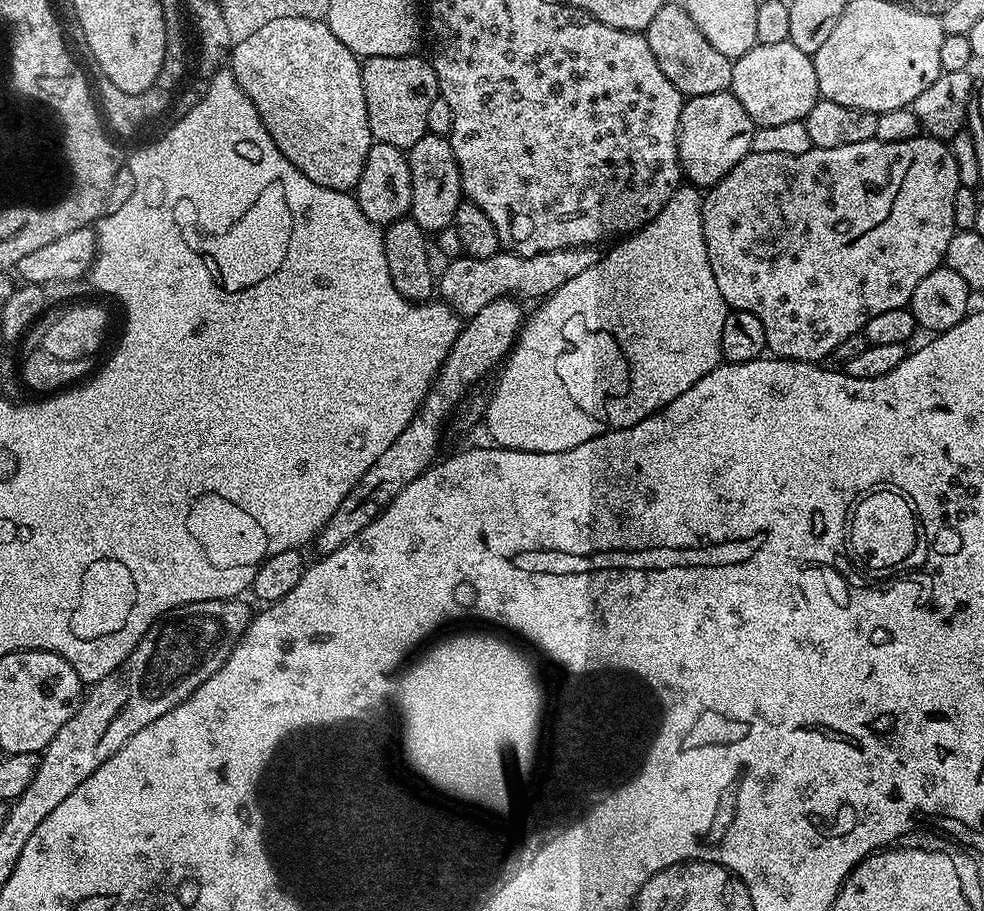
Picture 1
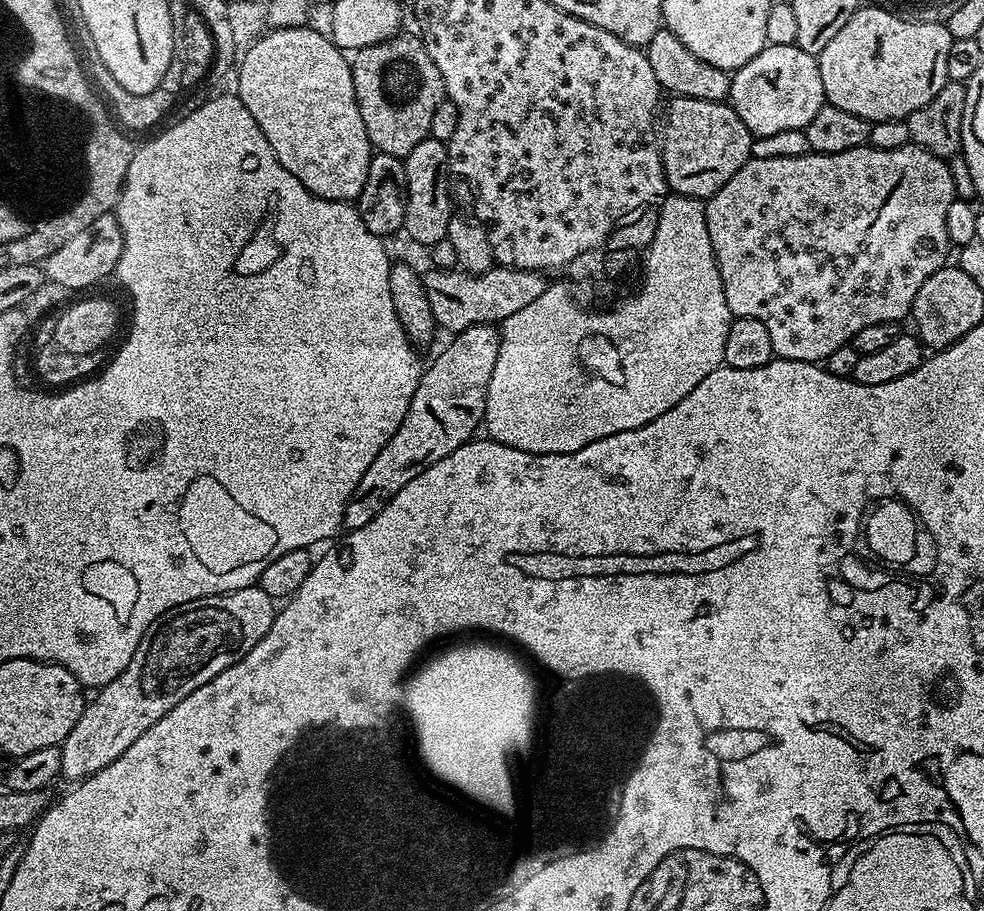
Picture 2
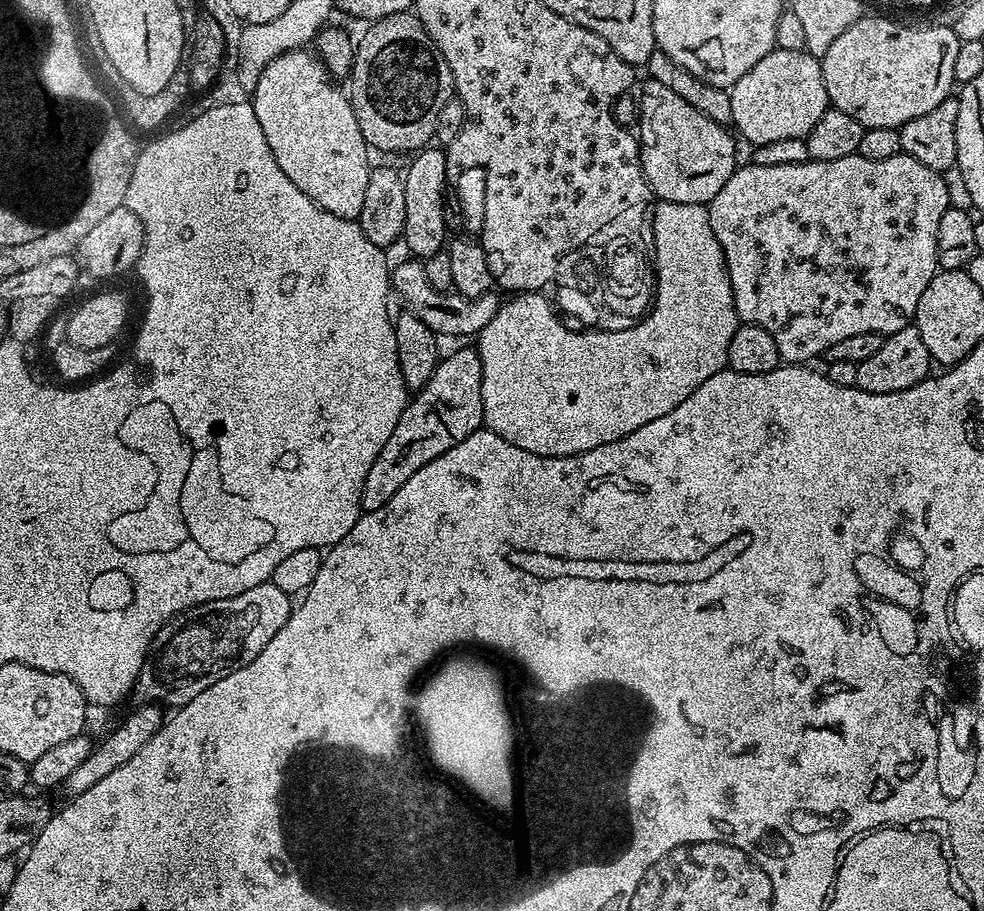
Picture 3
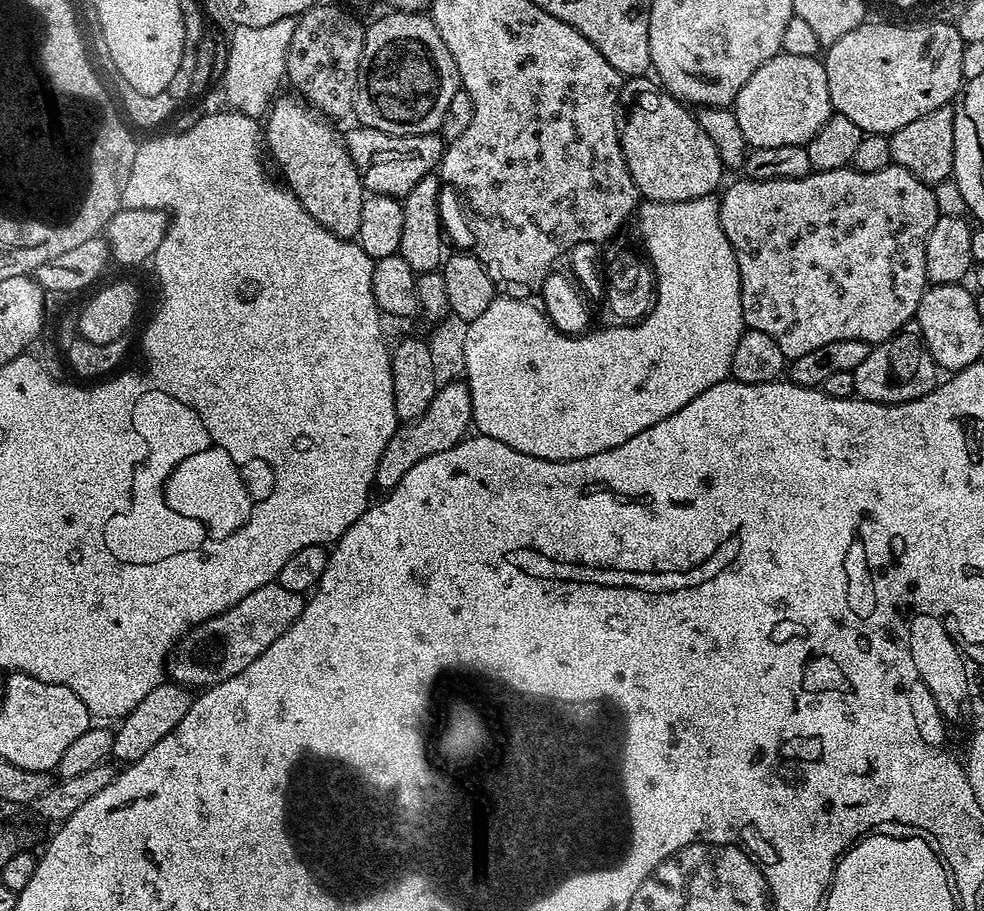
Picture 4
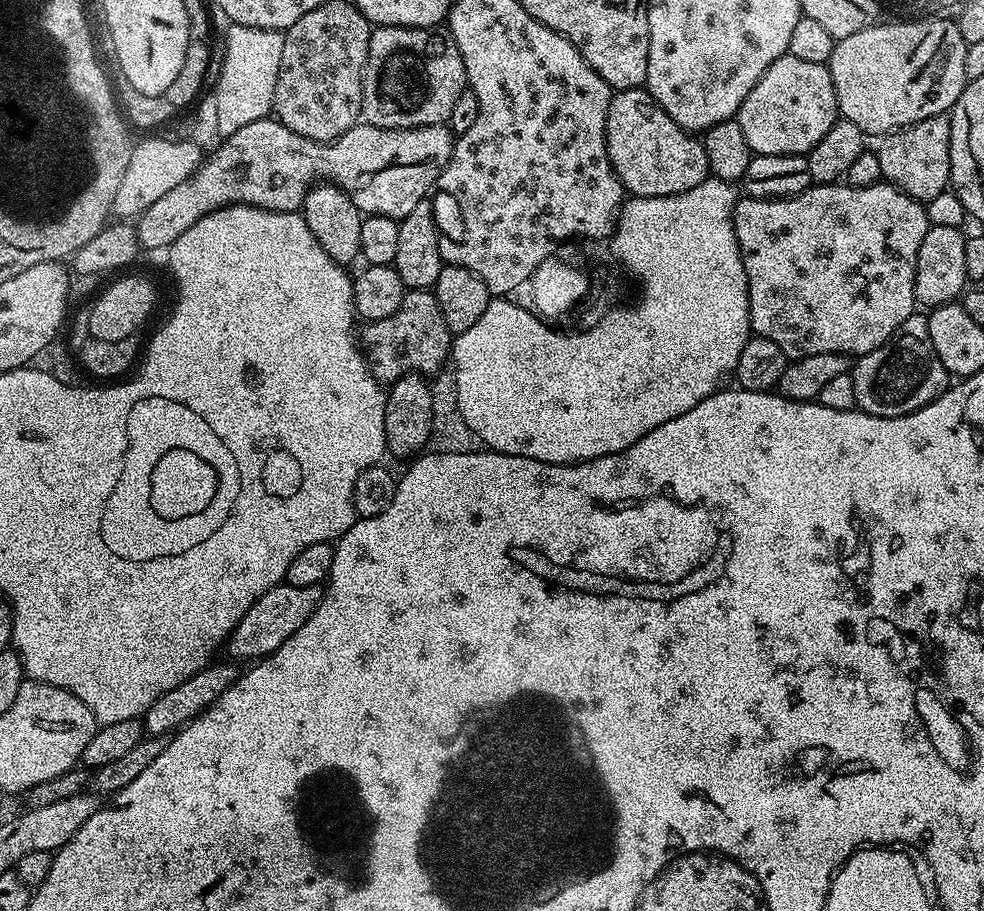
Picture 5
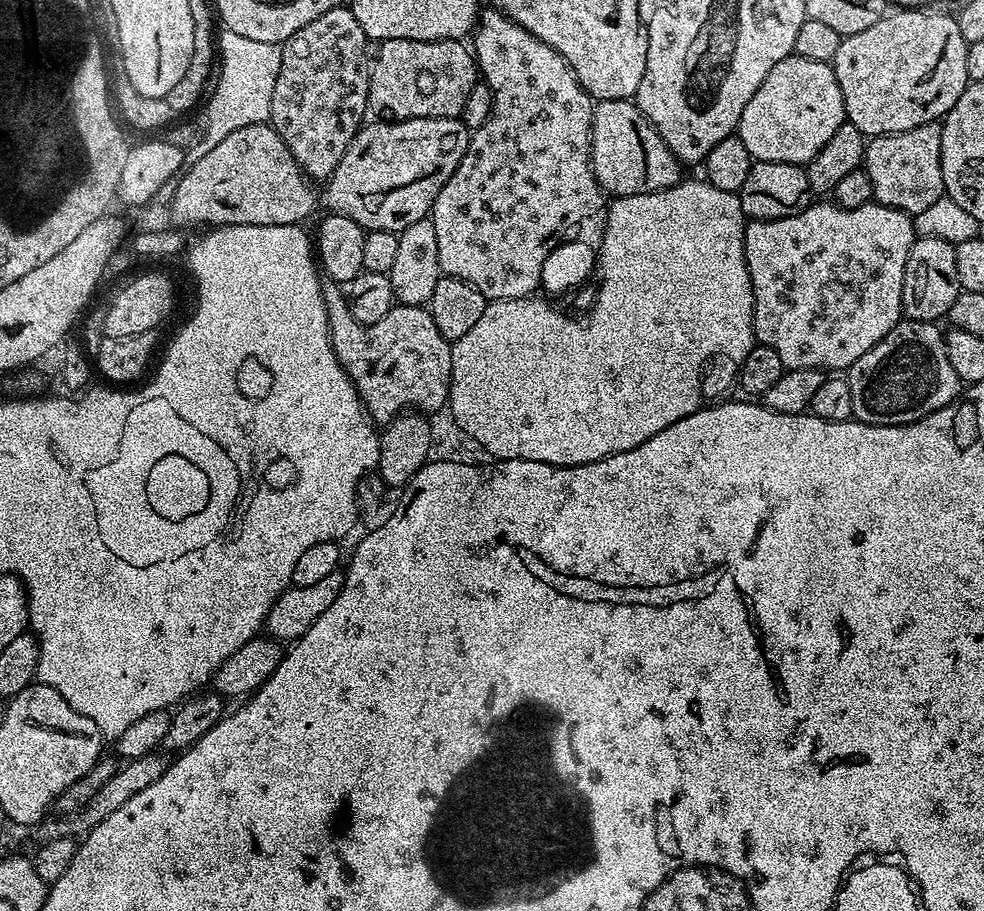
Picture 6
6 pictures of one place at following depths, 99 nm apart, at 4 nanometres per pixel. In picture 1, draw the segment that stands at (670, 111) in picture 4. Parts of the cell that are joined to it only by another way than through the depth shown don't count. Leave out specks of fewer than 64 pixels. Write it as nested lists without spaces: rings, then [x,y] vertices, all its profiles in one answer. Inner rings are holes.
[[[731,90],[687,97],[676,138],[680,170],[687,183],[707,190],[722,178],[726,178],[726,174],[730,174],[730,170],[734,170],[734,166],[738,166],[738,162],[742,162],[742,158],[746,158],[752,151],[752,139],[757,127]]]

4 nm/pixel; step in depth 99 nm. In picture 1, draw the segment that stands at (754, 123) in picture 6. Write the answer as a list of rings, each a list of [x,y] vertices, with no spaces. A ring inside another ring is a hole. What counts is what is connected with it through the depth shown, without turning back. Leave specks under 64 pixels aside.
[[[788,40],[777,42],[775,46],[757,43],[746,54],[735,57],[730,90],[738,102],[742,102],[746,114],[762,128],[778,126],[781,122],[804,121],[816,101],[821,99],[812,57]]]

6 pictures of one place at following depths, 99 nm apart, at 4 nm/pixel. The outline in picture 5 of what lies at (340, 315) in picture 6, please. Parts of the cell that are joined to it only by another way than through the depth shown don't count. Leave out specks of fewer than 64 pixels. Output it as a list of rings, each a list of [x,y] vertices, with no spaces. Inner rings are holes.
[[[427,288],[405,291],[402,306],[390,318],[373,320],[363,327],[358,332],[358,343],[372,376],[384,386],[391,386],[403,376],[438,371],[447,360],[449,363],[454,348],[454,334],[442,318],[436,293]]]

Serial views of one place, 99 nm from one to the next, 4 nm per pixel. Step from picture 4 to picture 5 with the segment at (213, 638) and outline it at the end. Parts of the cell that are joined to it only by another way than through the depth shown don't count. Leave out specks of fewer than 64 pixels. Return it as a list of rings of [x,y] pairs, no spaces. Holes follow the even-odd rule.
[[[285,582],[266,590],[266,594],[253,602],[246,614],[242,614],[238,626],[234,626],[230,645],[232,644],[233,654],[237,656],[235,659],[255,662],[278,650],[278,646],[282,646],[282,642],[286,642],[286,638],[290,638],[290,634],[294,634],[294,630],[298,630],[298,626],[302,626],[306,618],[310,618],[310,614],[314,614],[322,597],[324,588],[318,584],[299,588]]]

